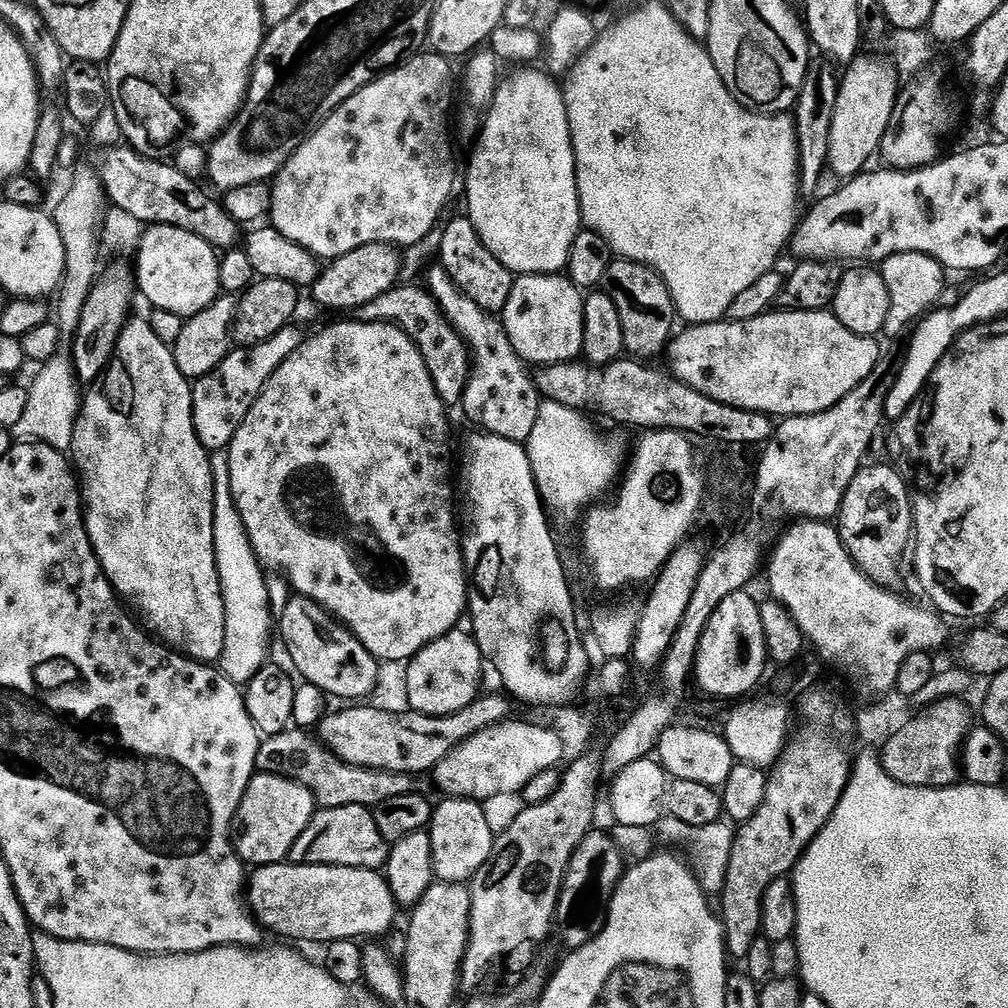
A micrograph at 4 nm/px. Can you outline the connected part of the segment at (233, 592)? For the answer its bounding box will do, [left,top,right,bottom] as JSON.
[214,484,274,686]

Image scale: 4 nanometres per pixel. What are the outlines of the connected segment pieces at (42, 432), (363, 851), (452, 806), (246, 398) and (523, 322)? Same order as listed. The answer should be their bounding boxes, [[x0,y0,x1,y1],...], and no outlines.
[[10,350,82,453],[288,804,389,870],[427,798,494,884],[192,323,306,454],[502,275,584,365]]

